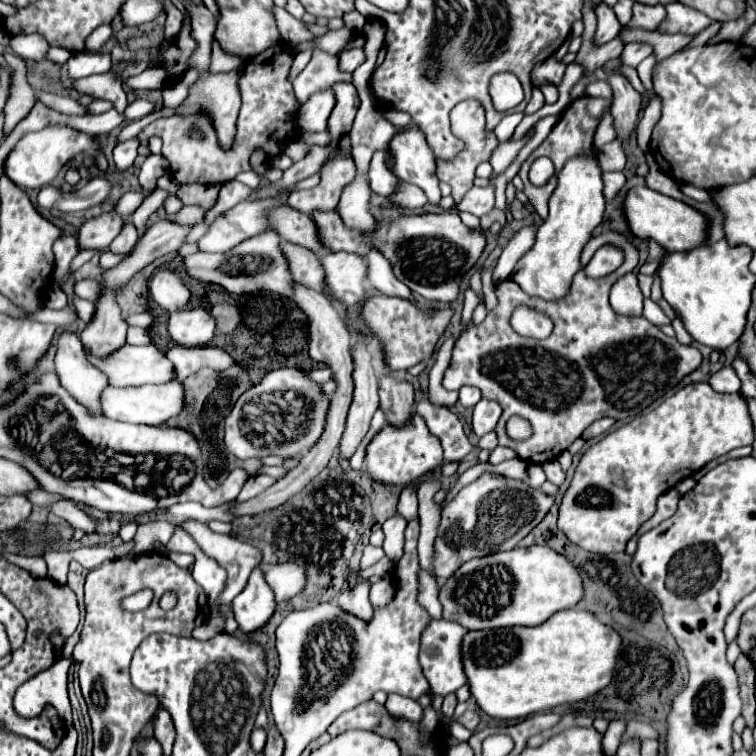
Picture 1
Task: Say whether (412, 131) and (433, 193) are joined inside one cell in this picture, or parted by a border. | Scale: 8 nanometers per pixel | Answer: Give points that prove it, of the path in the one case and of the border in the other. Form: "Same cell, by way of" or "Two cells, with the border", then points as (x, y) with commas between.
Same cell, by way of (416, 162)

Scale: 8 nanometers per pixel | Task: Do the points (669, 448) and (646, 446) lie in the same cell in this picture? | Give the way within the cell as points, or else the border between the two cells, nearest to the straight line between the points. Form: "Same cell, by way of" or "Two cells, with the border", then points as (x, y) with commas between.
Same cell, by way of (658, 445)

